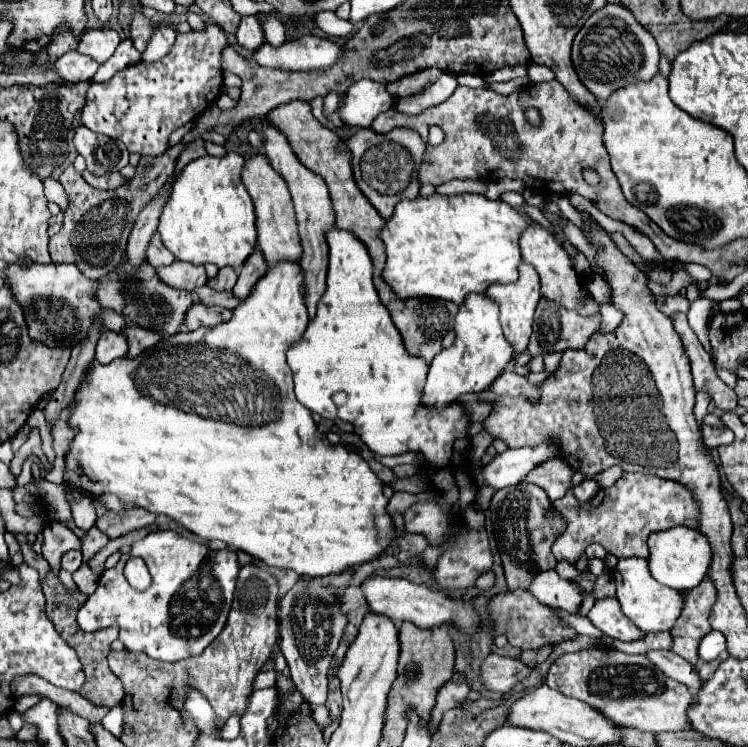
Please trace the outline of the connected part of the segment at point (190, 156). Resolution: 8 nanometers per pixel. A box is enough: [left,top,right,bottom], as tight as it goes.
[176,138,206,168]

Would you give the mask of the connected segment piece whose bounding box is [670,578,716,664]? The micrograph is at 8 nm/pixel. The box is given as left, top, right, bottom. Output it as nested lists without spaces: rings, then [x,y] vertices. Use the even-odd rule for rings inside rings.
[[[704,578],[696,588],[686,592],[684,612],[680,614],[674,628],[670,630],[672,634],[670,650],[692,664],[700,662],[696,652],[700,636],[706,636],[712,630],[708,616],[714,600],[716,600],[716,588],[708,578]]]

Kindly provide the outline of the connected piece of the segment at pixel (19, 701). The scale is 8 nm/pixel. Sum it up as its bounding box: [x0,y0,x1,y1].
[14,696,44,712]

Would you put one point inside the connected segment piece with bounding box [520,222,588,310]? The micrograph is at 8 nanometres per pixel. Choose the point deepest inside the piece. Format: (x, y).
(560, 283)

